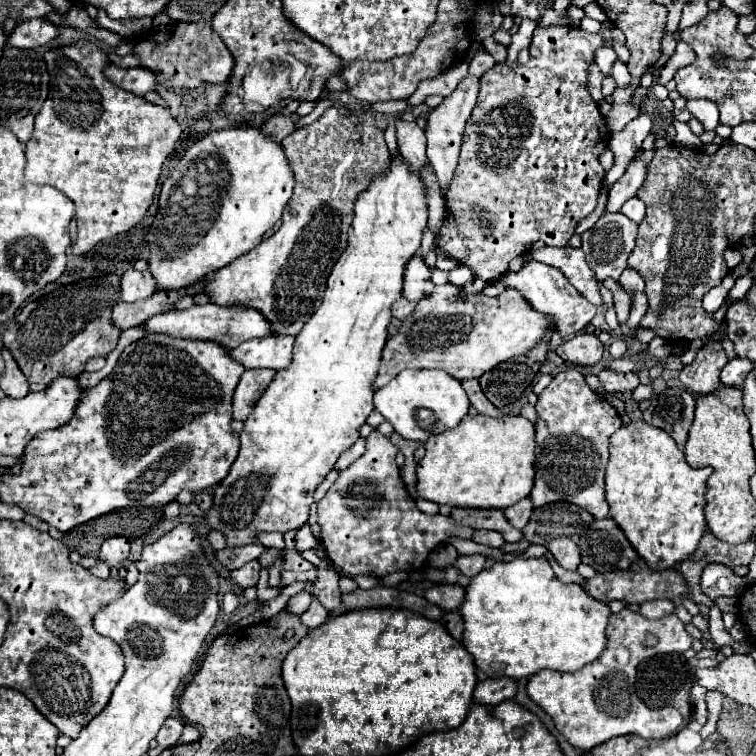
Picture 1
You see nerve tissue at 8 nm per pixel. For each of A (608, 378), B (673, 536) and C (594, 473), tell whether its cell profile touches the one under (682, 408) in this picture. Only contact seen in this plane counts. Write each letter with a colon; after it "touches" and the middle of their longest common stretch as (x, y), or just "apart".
A: apart
B: touches (668, 434)
C: apart

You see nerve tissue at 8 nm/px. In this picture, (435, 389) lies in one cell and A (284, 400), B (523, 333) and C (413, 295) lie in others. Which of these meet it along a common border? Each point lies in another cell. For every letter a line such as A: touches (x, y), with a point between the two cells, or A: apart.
A: touches (373, 400)
B: touches (420, 368)
C: apart

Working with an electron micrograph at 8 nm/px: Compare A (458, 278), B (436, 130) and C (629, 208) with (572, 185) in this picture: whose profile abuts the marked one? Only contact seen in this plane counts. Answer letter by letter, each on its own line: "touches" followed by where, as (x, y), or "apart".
A: touches (468, 268)
B: touches (464, 128)
C: apart

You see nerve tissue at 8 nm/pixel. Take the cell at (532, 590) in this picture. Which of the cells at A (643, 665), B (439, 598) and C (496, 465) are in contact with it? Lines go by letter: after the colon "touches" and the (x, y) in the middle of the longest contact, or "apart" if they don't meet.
A: touches (585, 664)
B: touches (462, 599)
C: apart

